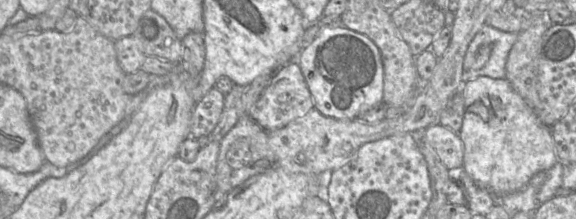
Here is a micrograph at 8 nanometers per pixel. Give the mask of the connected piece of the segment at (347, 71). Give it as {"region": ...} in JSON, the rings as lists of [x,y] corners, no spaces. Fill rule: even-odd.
{"region":[[[324,26],[295,61],[312,95],[314,108],[327,117],[340,120],[358,119],[360,114],[383,101],[384,67],[381,53],[375,43],[364,34],[345,27]]]}

